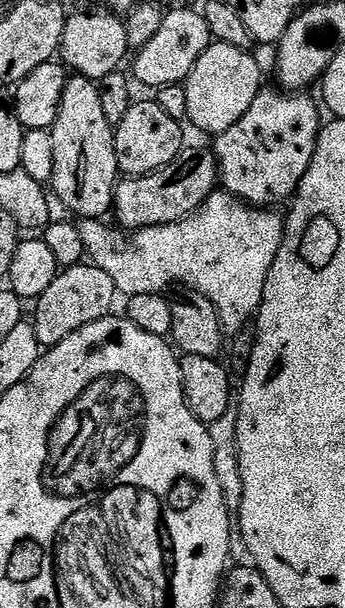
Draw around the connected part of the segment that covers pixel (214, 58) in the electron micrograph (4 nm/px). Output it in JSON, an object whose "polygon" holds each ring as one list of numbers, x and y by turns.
{"polygon":[[212,42,205,53,201,53,197,65,193,65,191,76,185,80,189,97,189,123,208,131,208,136,214,137,245,117,249,105,253,105,264,86,263,71,251,53,242,47,217,42]]}

